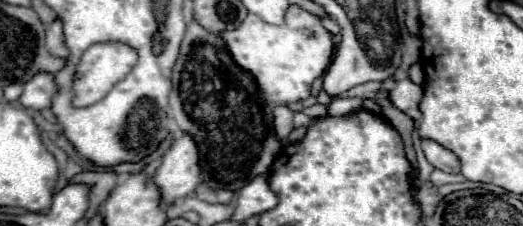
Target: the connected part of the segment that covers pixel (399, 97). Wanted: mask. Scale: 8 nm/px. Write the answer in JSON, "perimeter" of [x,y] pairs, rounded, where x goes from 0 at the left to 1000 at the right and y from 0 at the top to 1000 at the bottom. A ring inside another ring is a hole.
{"perimeter":[[[780,341],[765,350],[757,367],[757,385],[746,403],[746,429],[750,429],[750,456],[769,491],[776,500],[780,518],[788,518],[792,535],[803,527],[803,482],[799,482],[799,456],[803,456],[803,429],[811,420],[807,385],[788,367]]]}

